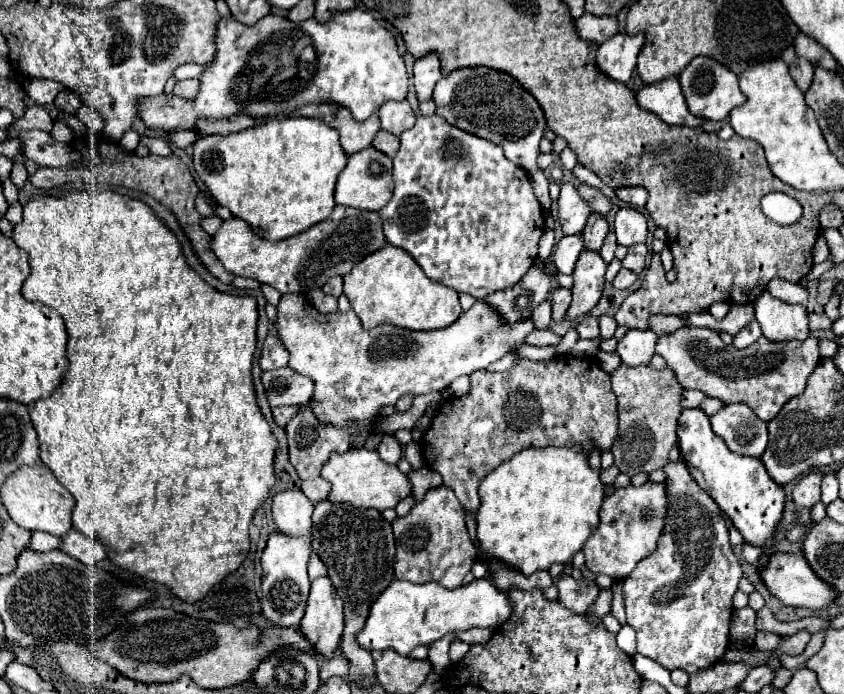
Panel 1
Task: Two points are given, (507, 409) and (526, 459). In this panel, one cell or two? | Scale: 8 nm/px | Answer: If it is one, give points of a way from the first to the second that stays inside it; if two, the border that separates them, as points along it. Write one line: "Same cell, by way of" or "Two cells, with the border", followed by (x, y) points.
Two cells, with the border (490, 474), (502, 462), (509, 460), (520, 450), (564, 446)

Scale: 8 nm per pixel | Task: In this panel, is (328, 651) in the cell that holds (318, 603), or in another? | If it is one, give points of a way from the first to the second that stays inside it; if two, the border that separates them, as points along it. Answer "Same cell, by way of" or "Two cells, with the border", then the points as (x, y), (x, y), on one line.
Same cell, by way of (320, 627)

